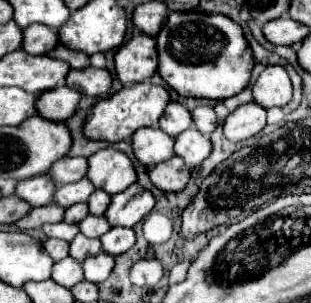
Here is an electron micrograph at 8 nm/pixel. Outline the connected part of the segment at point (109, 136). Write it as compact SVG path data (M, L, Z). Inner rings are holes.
M132 84L132 86L124 86L120 92L98 100L86 114L84 126L82 126L82 134L88 140L102 140L102 142L122 142L122 140L130 140L132 134L138 128L144 126L156 126L160 114L164 112L164 106L170 102L168 90L156 84Z

